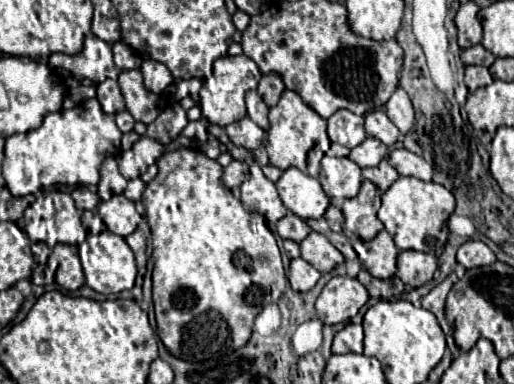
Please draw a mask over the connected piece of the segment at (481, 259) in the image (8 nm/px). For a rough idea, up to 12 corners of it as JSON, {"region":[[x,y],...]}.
{"region":[[482,241],[460,245],[456,259],[466,269],[490,265],[494,253]]}

